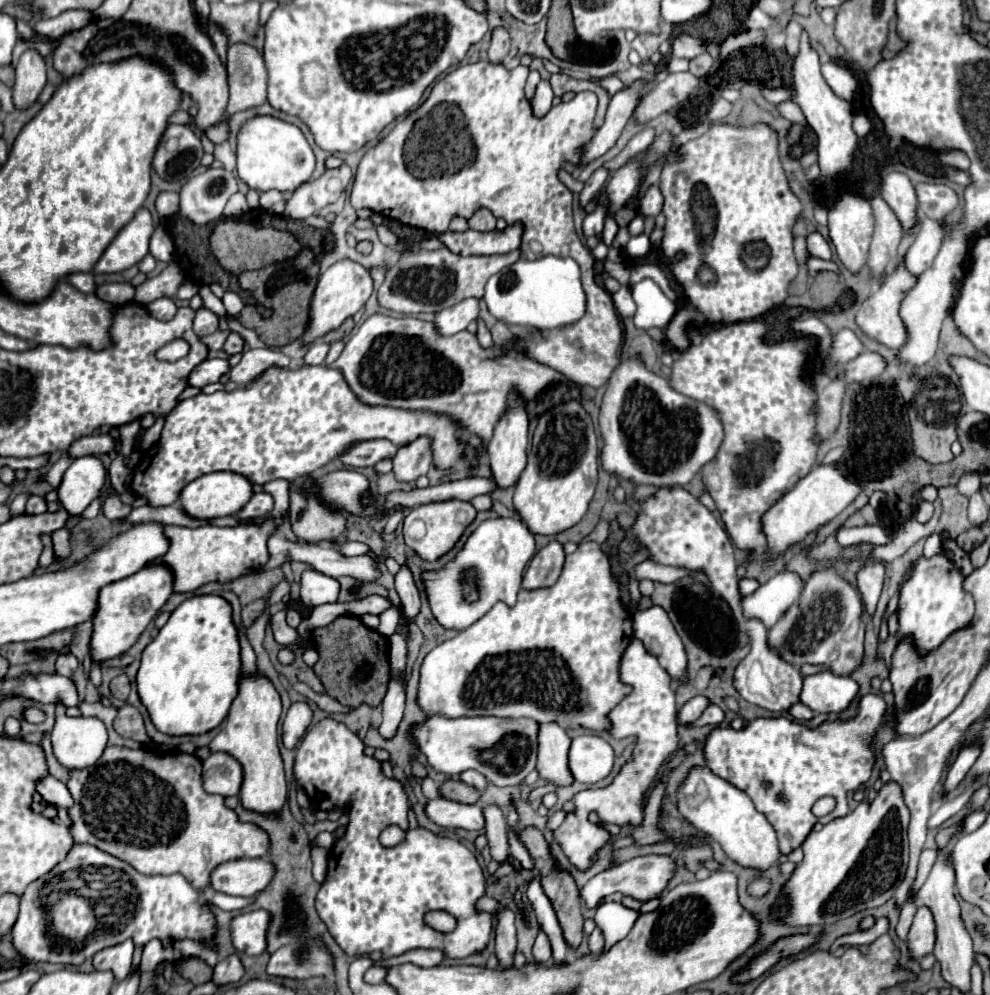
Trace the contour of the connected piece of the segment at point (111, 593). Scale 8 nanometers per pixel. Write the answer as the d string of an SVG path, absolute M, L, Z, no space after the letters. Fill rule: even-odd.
M152 564L136 572L136 576L128 576L124 580L118 580L116 584L104 586L100 590L100 612L96 612L96 620L92 620L92 658L96 662L102 662L114 656L122 656L128 648L132 648L132 644L136 644L150 620L156 618L158 610L174 592L172 586L174 576L166 564Z

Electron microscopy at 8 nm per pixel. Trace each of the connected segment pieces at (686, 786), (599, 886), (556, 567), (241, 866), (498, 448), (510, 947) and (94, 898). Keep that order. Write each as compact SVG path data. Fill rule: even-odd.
M694 766L688 772L682 786L678 788L676 800L680 816L700 832L714 838L734 862L758 870L768 870L778 860L780 850L776 832L768 824L766 816L754 808L746 792L730 784L728 780L716 776L708 766Z
M648 854L648 856L638 856L638 858L632 858L628 862L622 862L610 870L604 870L600 874L596 874L580 892L584 904L588 908L596 908L600 904L600 900L606 896L606 894L614 894L618 890L624 890L624 896L632 896L634 900L640 900L640 902L650 902L654 898L658 898L664 888L668 886L668 882L672 880L672 876L676 874L676 860L672 856L664 856L664 854Z
M550 542L544 546L528 564L524 572L524 582L522 586L526 590L536 590L536 588L546 588L552 586L564 566L564 546L560 542Z
M234 860L212 874L212 888L230 896L256 896L276 874L270 860Z
M512 390L508 394L508 406L506 406L504 414L500 416L498 424L494 426L494 434L486 446L486 456L488 456L490 466L492 466L492 480L496 480L496 484L500 488L508 488L508 486L516 484L522 470L526 468L528 426L530 426L530 420L528 420L528 412L526 412L526 402L516 390Z
M502 904L498 910L498 926L496 926L496 956L504 966L512 966L514 952L516 952L514 918L516 918L514 910Z
M76 844L66 860L62 860L48 876L42 876L40 880L32 882L26 892L20 896L20 914L12 928L14 946L20 954L24 954L30 960L38 962L52 962L52 964L72 964L80 966L86 958L94 956L102 948L114 946L124 942L126 938L132 938L136 946L142 946L150 942L152 938L190 938L190 940L210 940L216 932L216 920L210 910L212 904L212 892L206 890L194 890L184 876L172 874L172 876L146 876L136 872L128 862L118 860L116 856L102 852L96 846L90 844ZM52 888L52 892L62 894L52 906L50 902L42 902L42 890Z

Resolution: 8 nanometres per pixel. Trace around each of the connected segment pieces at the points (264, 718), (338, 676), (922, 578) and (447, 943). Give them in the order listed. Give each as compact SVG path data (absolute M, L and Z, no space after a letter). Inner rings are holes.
M254 674L240 678L240 692L232 702L230 714L222 730L210 740L210 752L228 752L240 760L244 768L244 784L240 790L240 802L248 810L256 812L280 812L286 802L286 780L284 766L278 750L276 726L280 720L280 696L266 676Z
M338 616L332 624L324 628L316 628L310 634L312 642L316 642L316 650L320 654L318 664L314 666L316 676L326 688L326 694L340 700L340 704L348 708L358 708L360 704L368 704L376 708L388 688L390 680L390 664L388 664L388 638L376 630L370 630L356 616ZM362 666L370 666L370 674L364 680L356 678L356 672Z
M938 554L934 558L920 558L918 562L914 562L912 578L902 586L900 592L898 638L912 636L918 650L924 654L940 646L956 628L970 624L974 600L968 592L964 592L962 582L964 576L958 572L954 562L948 560L944 554Z
M324 718L314 724L310 732L302 738L302 744L298 744L296 748L294 776L306 790L314 808L326 812L334 809L334 806L346 808L350 816L350 824L346 828L344 838L330 848L328 876L316 896L316 910L322 922L328 926L328 932L346 954L364 956L380 952L384 958L392 958L394 954L398 956L414 948L438 948L450 958L464 958L486 948L492 930L492 916L486 912L476 912L474 908L474 902L484 896L486 886L476 856L458 840L440 838L426 828L408 828L408 798L402 784L392 778L386 778L380 770L378 760L364 756L364 742L354 732L350 732L342 722L336 722L332 718ZM392 824L400 826L406 832L406 838L392 848L384 848L378 842L378 836L384 828ZM428 910L444 910L456 916L456 930L450 934L440 934L426 926L422 918Z

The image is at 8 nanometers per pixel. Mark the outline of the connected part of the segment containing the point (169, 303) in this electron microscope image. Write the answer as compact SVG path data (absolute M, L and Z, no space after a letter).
M160 298L160 300L154 300L152 304L148 304L148 310L158 320L172 320L178 306L174 304L172 298Z

